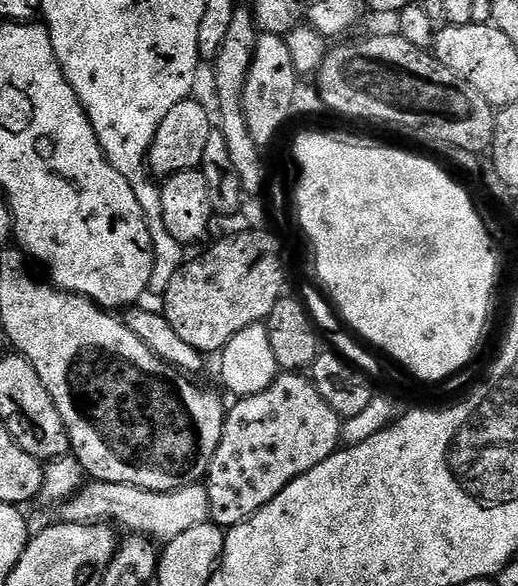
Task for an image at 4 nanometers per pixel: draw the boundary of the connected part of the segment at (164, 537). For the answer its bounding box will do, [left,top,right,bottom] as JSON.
[27,480,210,544]

